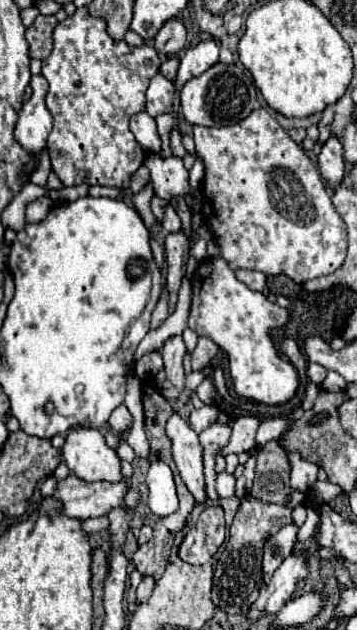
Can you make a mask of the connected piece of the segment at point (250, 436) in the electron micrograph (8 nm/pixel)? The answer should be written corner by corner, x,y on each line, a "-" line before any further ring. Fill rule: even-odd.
240,416
238,420
232,422
232,438
228,442
226,448
222,448
222,456
230,454
230,452
250,452
254,448
254,436
258,430
260,420
254,416

